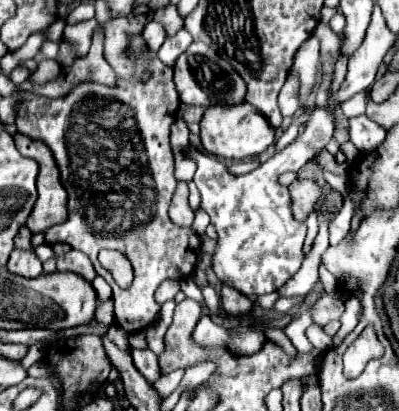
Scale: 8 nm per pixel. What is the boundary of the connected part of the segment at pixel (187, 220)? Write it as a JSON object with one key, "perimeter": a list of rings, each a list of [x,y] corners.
{"perimeter":[[[178,182],[176,186],[176,194],[170,206],[170,218],[178,226],[192,226],[194,222],[194,212],[188,204],[188,184],[186,182]]]}

